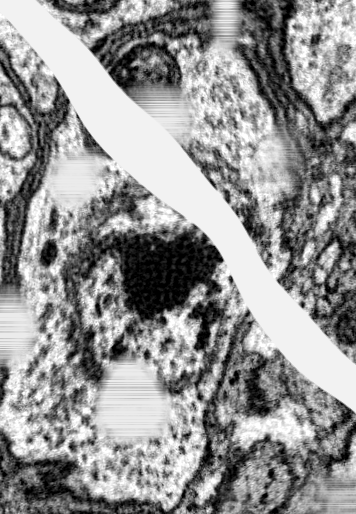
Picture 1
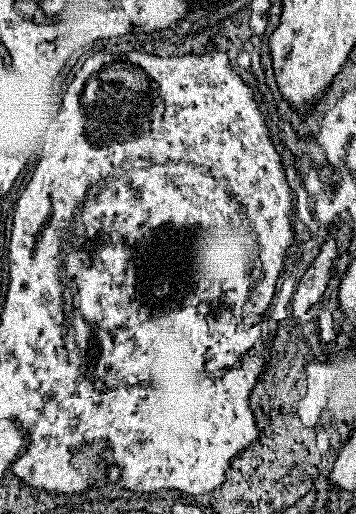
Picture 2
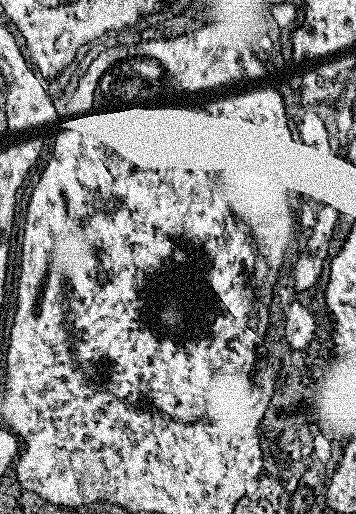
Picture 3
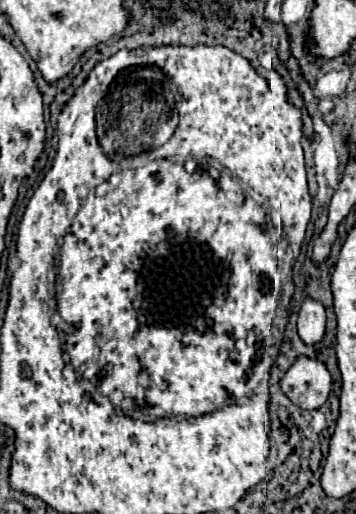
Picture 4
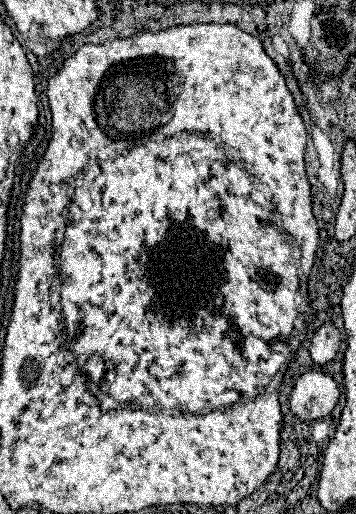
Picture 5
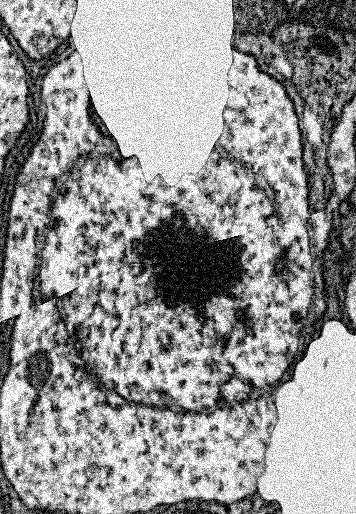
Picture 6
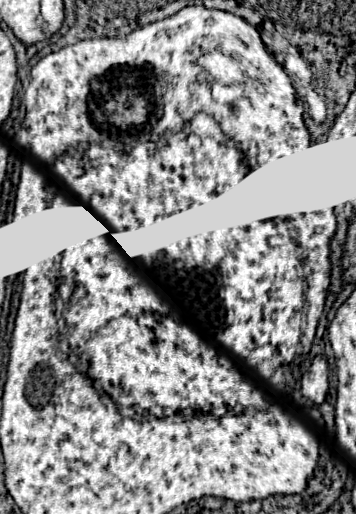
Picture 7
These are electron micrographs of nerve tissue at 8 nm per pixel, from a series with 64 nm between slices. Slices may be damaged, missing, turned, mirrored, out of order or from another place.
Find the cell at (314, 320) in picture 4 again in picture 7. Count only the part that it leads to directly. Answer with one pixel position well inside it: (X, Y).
(315, 384)

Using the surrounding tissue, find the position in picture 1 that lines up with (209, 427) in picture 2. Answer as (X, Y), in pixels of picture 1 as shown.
(176, 452)

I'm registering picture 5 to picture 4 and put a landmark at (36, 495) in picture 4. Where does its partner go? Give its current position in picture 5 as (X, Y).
(26, 491)

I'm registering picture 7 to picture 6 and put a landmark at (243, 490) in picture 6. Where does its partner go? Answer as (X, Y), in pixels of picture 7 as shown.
(250, 488)

